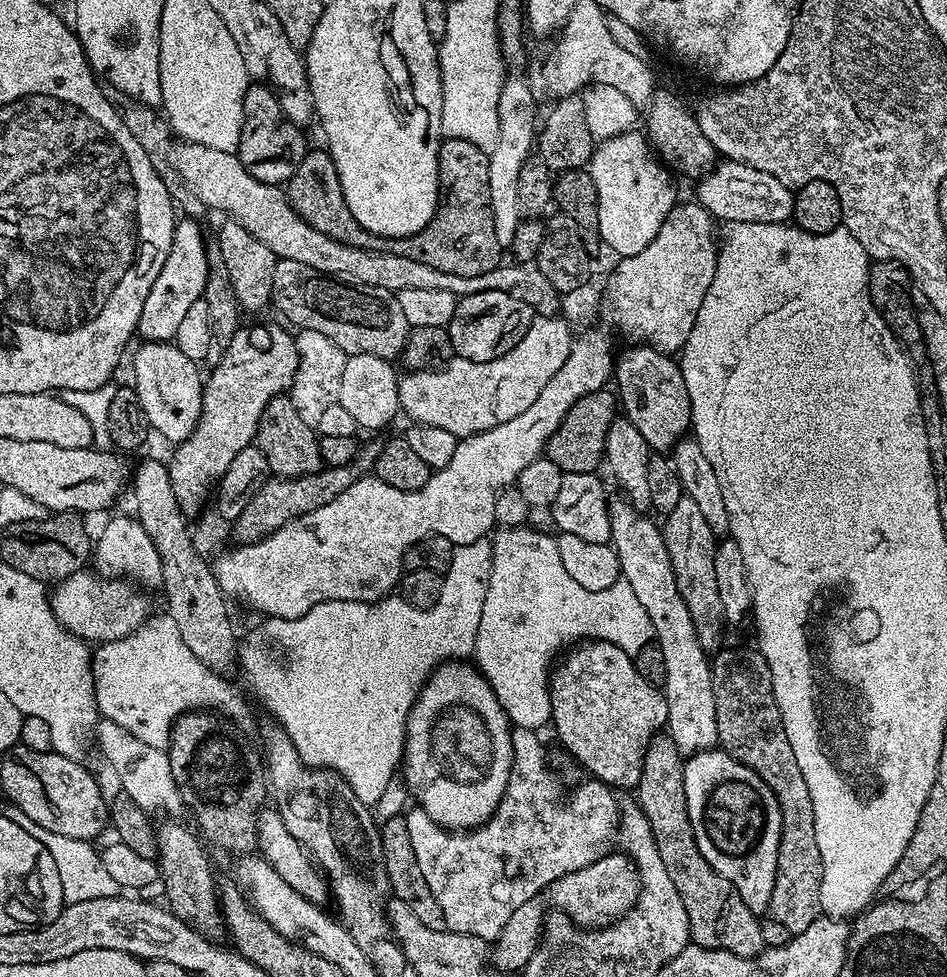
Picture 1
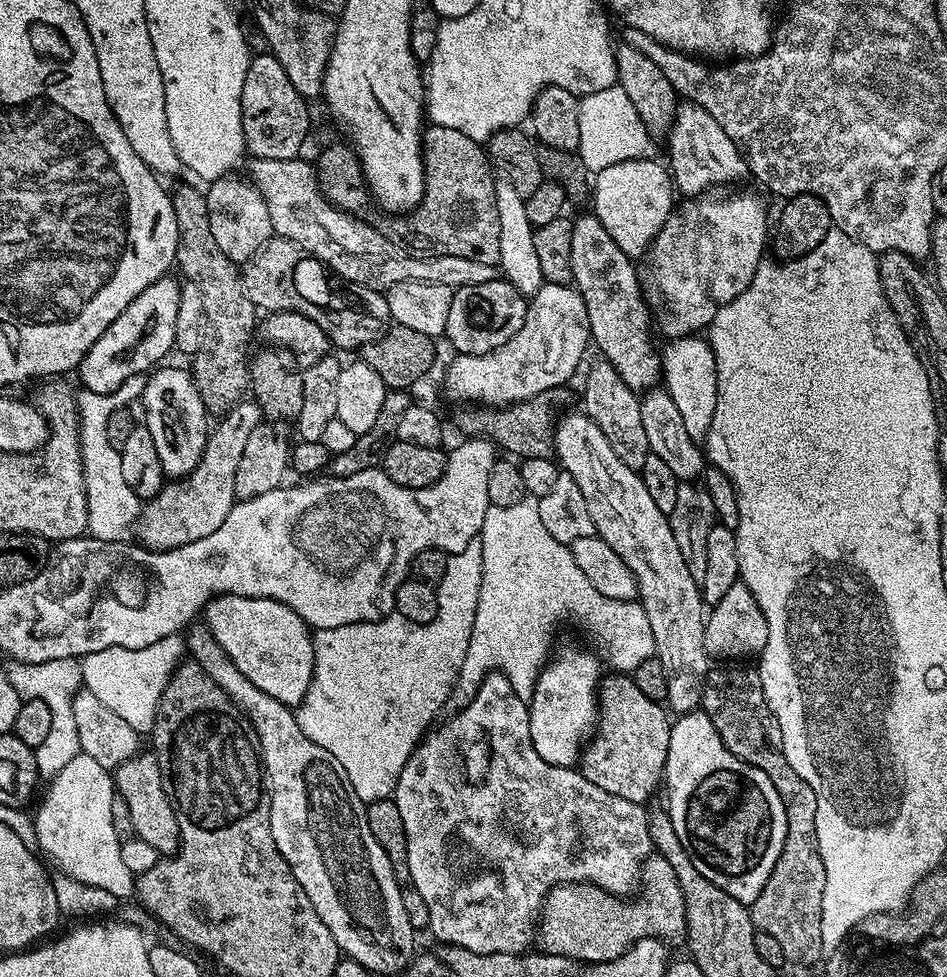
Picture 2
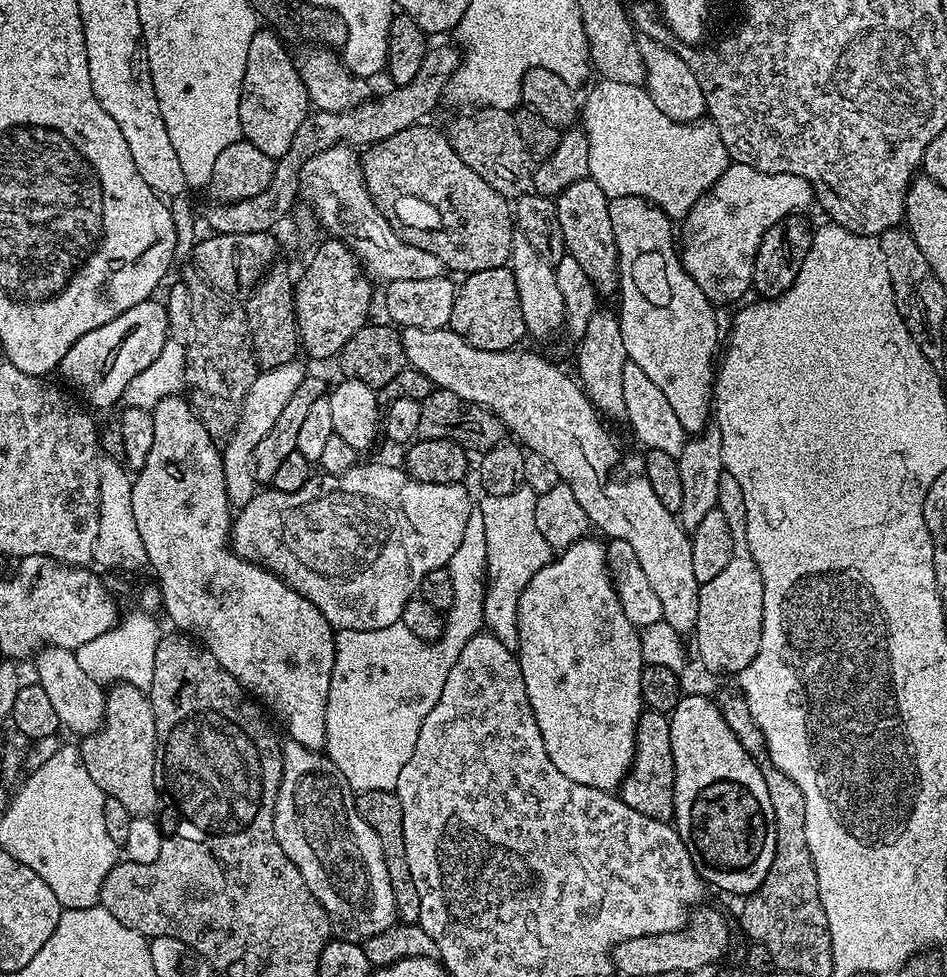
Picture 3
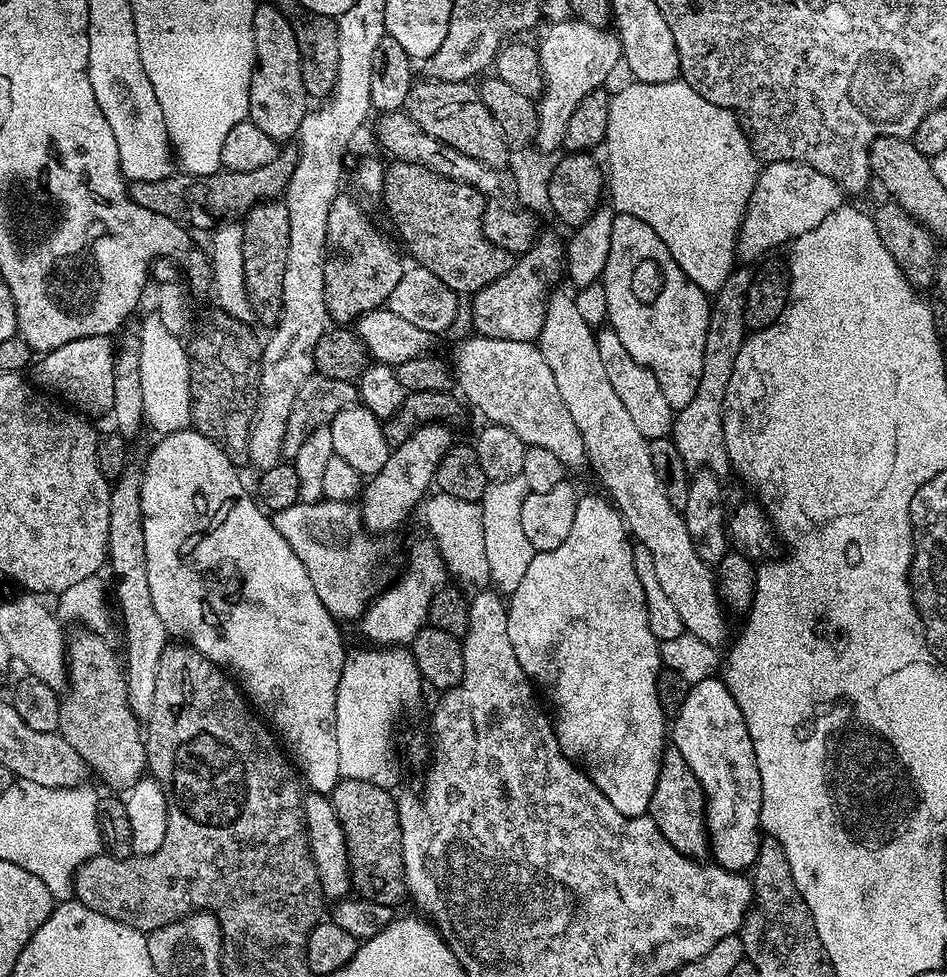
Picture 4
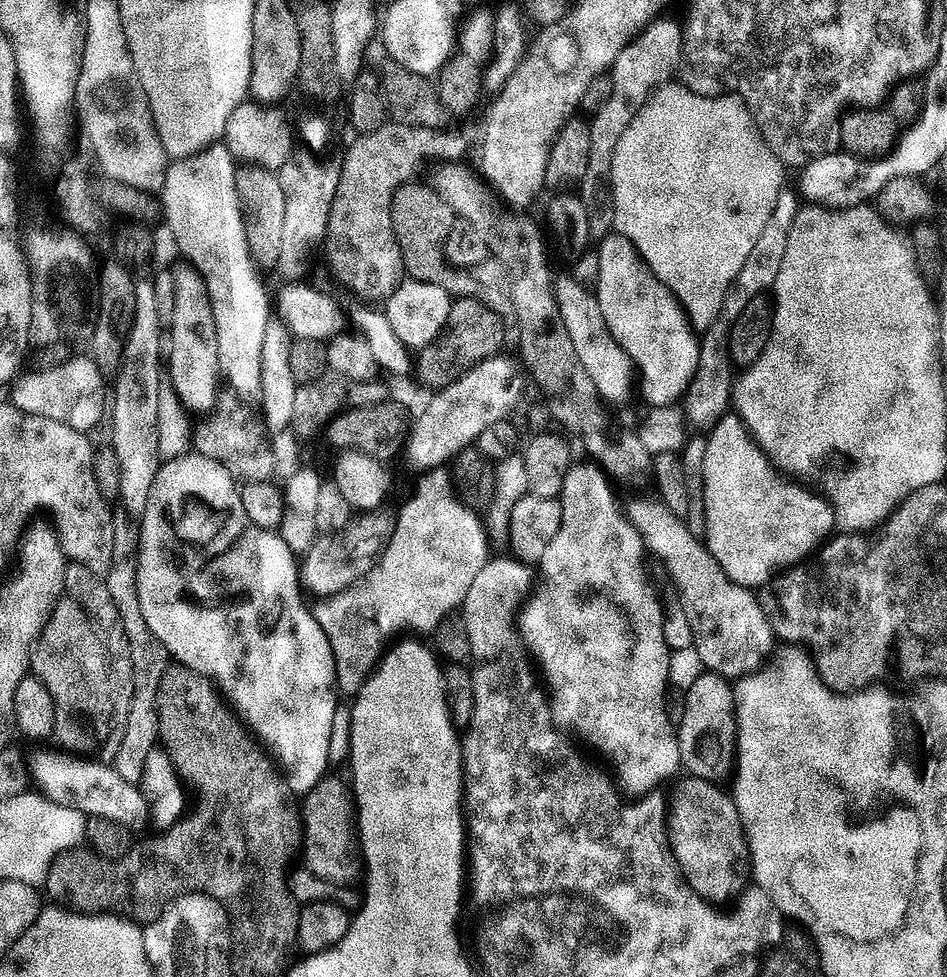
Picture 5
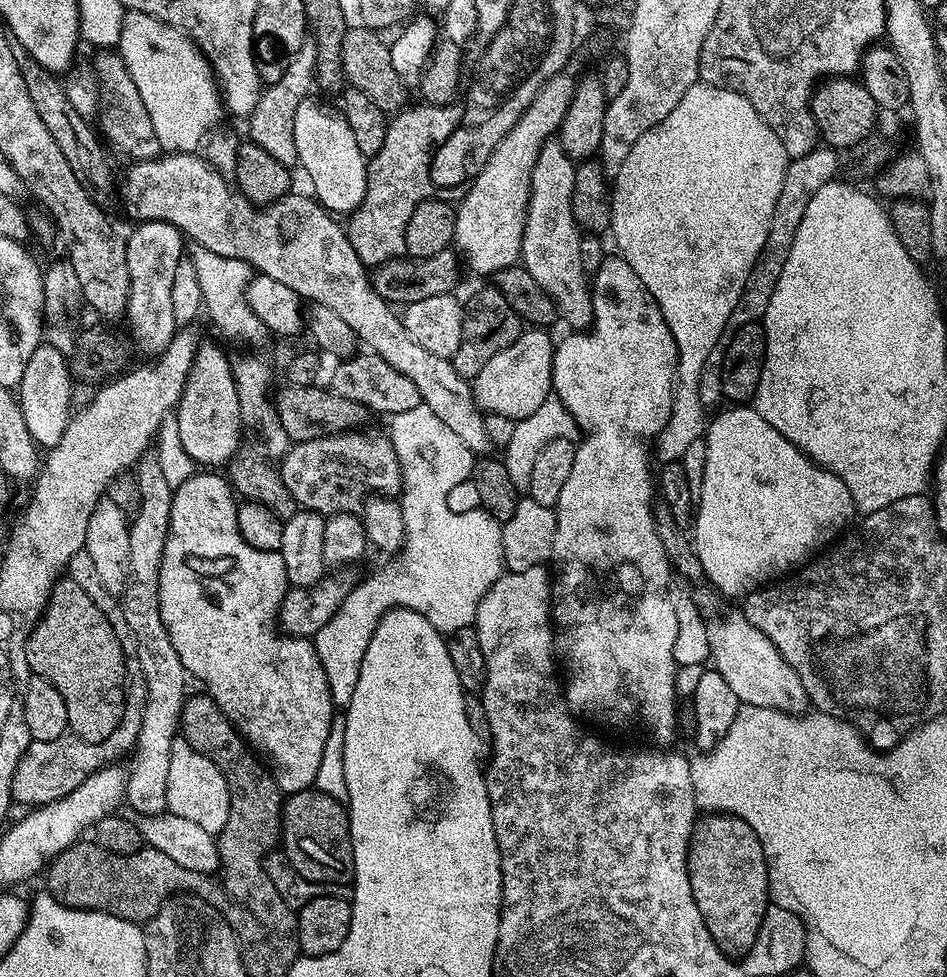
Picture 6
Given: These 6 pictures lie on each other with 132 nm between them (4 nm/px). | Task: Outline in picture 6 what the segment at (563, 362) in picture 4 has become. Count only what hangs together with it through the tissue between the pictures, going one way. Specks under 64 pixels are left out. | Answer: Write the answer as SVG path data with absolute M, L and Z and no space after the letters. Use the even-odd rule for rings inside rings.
M736 610L730 613L725 624L709 623L708 637L711 667L718 674L722 674L722 678L726 678L730 690L734 690L741 704L773 708L779 712L793 714L804 714L809 711L810 701L802 686L802 678L798 678L794 666L790 666L790 662L782 658L774 642L770 642L770 638L762 634L762 630L755 628L744 617L743 611Z

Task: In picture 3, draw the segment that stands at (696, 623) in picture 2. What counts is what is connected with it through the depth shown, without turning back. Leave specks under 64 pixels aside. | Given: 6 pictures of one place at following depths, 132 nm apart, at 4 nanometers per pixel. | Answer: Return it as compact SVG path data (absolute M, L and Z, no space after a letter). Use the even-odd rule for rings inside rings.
M405 328L400 332L400 347L404 349L405 361L416 371L426 374L426 378L430 378L430 382L436 388L442 390L450 390L454 394L458 394L458 398L462 398L471 404L477 404L483 408L489 408L496 416L499 416L505 429L509 433L512 432L517 441L525 449L542 454L542 458L550 458L550 462L554 462L554 470L558 470L561 481L570 486L570 490L574 490L574 498L578 498L578 503L581 504L582 510L586 510L588 515L589 525L601 528L605 532L605 537L613 540L621 540L622 542L630 542L630 547L633 548L634 554L638 554L638 562L642 566L642 570L646 573L646 578L650 581L650 586L654 586L654 591L658 593L658 598L662 601L662 614L664 620L670 626L674 626L674 630L678 630L682 634L688 634L695 629L698 622L698 600L700 583L698 578L694 578L694 558L692 557L692 541L689 533L682 525L679 519L670 510L666 510L666 506L662 506L662 502L658 502L658 494L654 494L654 490L650 490L650 482L644 479L643 475L636 474L633 480L615 480L611 476L612 467L616 464L616 448L612 445L612 440L608 437L608 432L603 428L601 417L598 415L593 403L585 395L584 389L575 379L572 380L559 368L556 364L551 364L548 360L543 360L536 352L520 352L521 350L509 350L507 352L491 352L490 350L478 350L474 346L470 346L470 342L466 342L458 334L454 334L452 329L435 328L434 330L422 330L421 328Z

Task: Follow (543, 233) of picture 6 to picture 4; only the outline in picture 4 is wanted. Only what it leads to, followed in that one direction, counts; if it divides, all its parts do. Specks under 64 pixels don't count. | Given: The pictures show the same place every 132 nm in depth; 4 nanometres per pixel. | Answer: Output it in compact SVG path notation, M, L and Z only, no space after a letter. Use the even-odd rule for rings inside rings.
M601 327L596 332L596 342L598 354L602 357L602 366L606 369L611 384L614 385L618 399L626 406L630 419L636 423L641 434L647 440L669 435L672 431L674 410L670 406L666 394L662 394L662 386L658 382L658 378L646 365L634 362L634 358L630 358L630 350L626 350L626 346L622 346L618 334L614 334L611 327Z

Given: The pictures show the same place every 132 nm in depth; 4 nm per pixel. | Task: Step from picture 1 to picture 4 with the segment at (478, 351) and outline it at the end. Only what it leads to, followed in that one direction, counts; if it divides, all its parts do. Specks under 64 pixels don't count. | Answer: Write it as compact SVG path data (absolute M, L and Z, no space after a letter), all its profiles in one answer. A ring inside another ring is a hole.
M541 235L535 245L513 263L512 269L502 278L487 284L472 297L472 324L475 335L486 338L502 338L510 342L539 341L544 315L548 313L548 268L565 259L562 240L556 236Z

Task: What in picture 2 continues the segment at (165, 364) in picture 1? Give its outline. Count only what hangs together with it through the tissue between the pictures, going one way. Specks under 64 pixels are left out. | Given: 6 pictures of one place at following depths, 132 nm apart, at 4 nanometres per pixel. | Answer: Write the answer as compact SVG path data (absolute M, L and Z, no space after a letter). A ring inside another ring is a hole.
M165 278L156 280L146 288L111 323L94 346L84 355L78 369L81 385L92 392L106 395L114 393L132 375L147 373L175 347L175 323L178 318L178 301L181 298L179 281ZM187 367L160 368L156 373L151 373L145 382L143 404L142 424L150 430L150 435L154 438L154 446L158 450L158 459L162 462L165 477L189 476L202 458L202 450L210 431L210 415L203 406L191 371Z

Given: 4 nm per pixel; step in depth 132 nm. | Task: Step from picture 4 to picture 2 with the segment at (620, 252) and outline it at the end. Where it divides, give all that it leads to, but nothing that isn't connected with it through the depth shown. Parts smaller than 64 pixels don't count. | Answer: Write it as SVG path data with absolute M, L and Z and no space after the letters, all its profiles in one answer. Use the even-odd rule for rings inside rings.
M645 158L642 160L627 160L626 162L616 162L614 166L606 166L606 170L595 173L594 183L590 188L590 204L593 204L594 214L606 226L610 238L622 246L622 250L627 256L639 258L647 253L652 247L652 239L662 230L666 218L672 213L674 207L674 185L669 169L663 163L660 164L656 158ZM691 334L663 345L662 384L670 398L674 398L674 406L678 406L682 413L682 423L686 425L686 432L692 441L703 445L707 441L710 422L714 422L714 410L718 406L718 370L714 350L707 339Z

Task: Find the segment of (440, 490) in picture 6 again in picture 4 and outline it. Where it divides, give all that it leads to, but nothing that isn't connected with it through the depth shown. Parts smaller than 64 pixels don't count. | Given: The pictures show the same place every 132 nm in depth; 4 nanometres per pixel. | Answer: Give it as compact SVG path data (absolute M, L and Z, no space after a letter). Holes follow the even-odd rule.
M423 539L409 550L408 569L401 574L400 581L390 585L384 593L381 591L360 617L358 627L361 634L368 639L365 641L376 646L408 646L420 633L420 629L428 624L430 598L445 583L446 569L435 543L431 539Z

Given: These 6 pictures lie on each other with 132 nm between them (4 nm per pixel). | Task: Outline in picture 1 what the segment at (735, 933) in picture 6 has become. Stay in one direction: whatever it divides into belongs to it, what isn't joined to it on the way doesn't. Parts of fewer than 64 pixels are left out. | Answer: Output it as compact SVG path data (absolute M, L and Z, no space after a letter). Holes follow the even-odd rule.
M585 639L569 647L559 657L548 678L548 693L552 703L551 727L556 727L557 738L564 743L565 750L588 771L587 775L613 790L635 789L642 778L646 746L668 723L668 707L663 691L638 674L635 659L626 650L610 642Z

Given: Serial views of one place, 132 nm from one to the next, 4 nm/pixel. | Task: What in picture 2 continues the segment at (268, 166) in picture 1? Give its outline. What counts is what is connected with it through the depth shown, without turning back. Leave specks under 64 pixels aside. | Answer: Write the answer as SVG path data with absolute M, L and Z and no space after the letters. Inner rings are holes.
M267 50L261 52L261 56L249 59L246 82L242 82L244 147L249 157L258 160L294 160L303 153L300 151L308 140L308 127L312 124L308 117L310 104L294 90L286 70L282 70L282 62Z

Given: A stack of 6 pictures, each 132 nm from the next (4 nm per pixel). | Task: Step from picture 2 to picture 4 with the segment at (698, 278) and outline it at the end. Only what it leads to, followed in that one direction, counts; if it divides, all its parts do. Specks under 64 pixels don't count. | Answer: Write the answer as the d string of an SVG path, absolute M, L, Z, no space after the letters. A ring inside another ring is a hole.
M773 160L763 165L756 179L754 194L748 203L748 212L740 223L740 236L736 239L736 251L744 262L756 260L775 248L787 245L796 237L814 230L818 222L845 203L846 193L834 178L822 174L805 164L793 160Z

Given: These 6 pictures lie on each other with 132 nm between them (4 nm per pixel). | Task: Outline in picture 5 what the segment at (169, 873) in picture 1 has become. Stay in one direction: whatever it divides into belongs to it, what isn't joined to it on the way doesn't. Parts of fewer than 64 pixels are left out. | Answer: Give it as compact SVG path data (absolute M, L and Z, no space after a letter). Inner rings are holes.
M62 598L54 606L52 618L46 622L43 633L32 648L30 672L43 682L46 690L50 690L50 698L54 698L54 740L64 750L96 748L108 736L108 719L112 716L112 672L108 669L108 648L100 641L99 635L101 633L84 605L77 600Z

